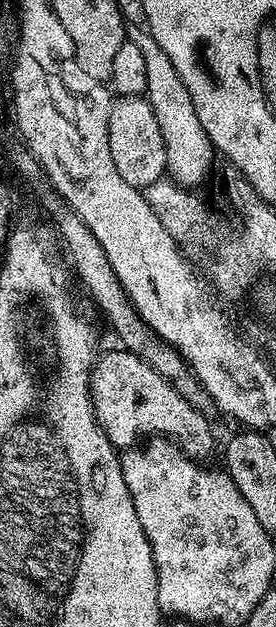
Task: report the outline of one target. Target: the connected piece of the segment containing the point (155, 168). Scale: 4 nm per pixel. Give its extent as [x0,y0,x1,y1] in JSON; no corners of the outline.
[108,96,166,190]

